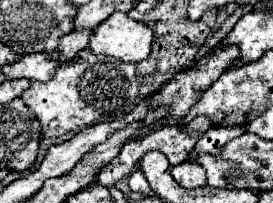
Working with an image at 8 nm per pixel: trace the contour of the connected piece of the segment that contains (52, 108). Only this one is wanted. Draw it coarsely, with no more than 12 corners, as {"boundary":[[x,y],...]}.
{"boundary":[[85,50],[21,98],[55,138],[137,106],[135,64]]}

